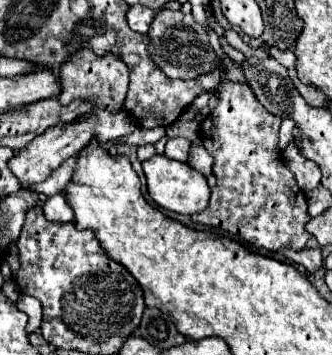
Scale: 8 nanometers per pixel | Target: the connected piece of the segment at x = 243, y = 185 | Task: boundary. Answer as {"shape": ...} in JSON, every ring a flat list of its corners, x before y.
{"shape":[[223,83,217,91,217,107,203,119,201,123,201,141,209,155,213,157,213,175,217,177,217,185,211,189,211,201,207,211,191,215,193,223,201,223,207,227,219,227,255,247,263,247,267,251,279,251,291,247,295,251,303,249,307,239,311,237,305,231,305,223,311,219,307,213,305,193,299,189,293,173,283,163,281,153,277,151,277,133,281,119,271,115,253,95,245,83]]}

